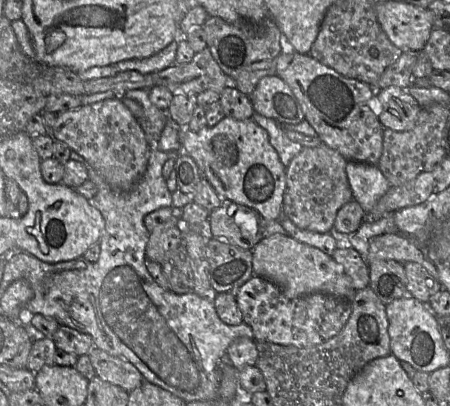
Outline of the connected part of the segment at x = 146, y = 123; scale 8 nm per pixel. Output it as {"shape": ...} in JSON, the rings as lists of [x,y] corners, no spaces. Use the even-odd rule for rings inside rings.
{"shape":[[[146,89],[128,90],[123,98],[135,100],[142,106],[143,115],[138,121],[145,132],[151,151],[157,150],[158,140],[168,119],[167,112],[152,104]]]}

